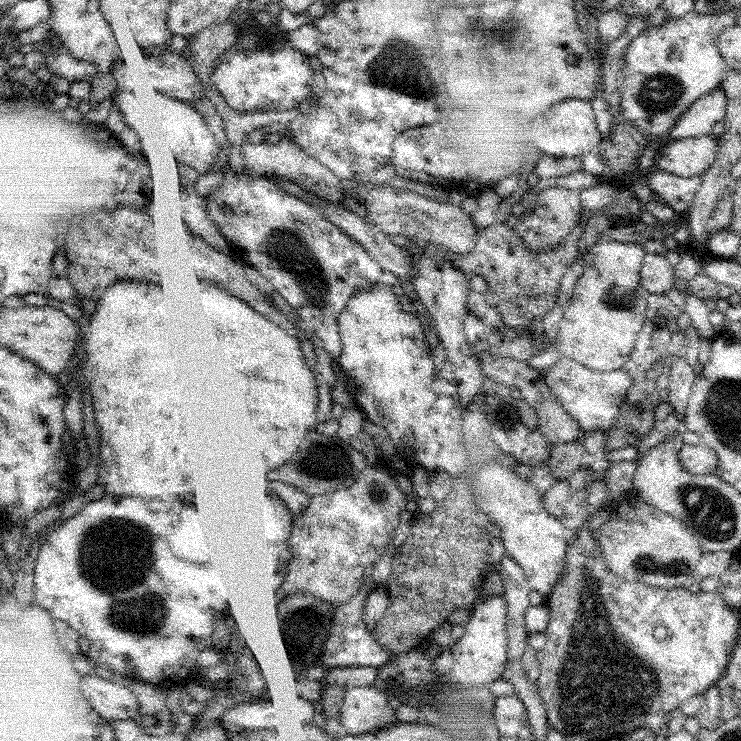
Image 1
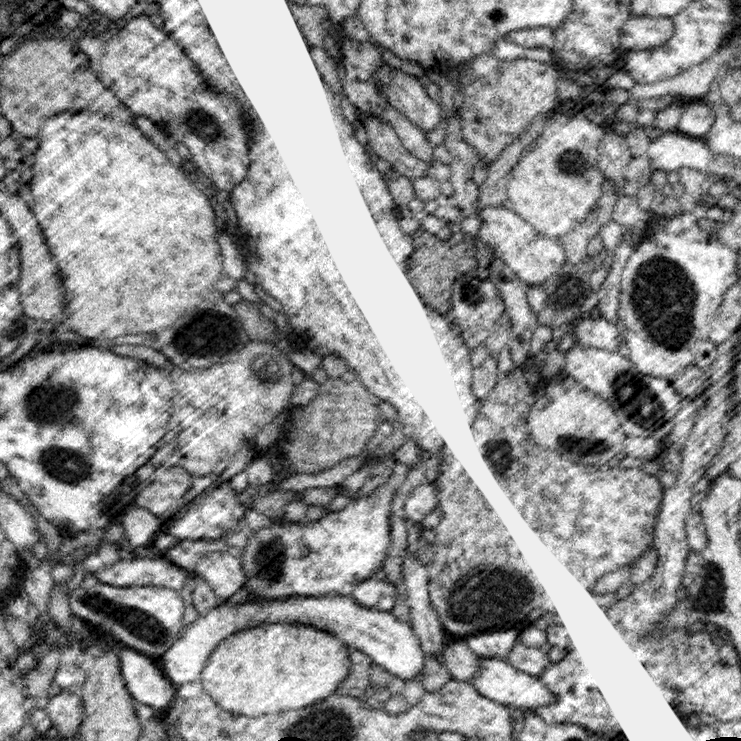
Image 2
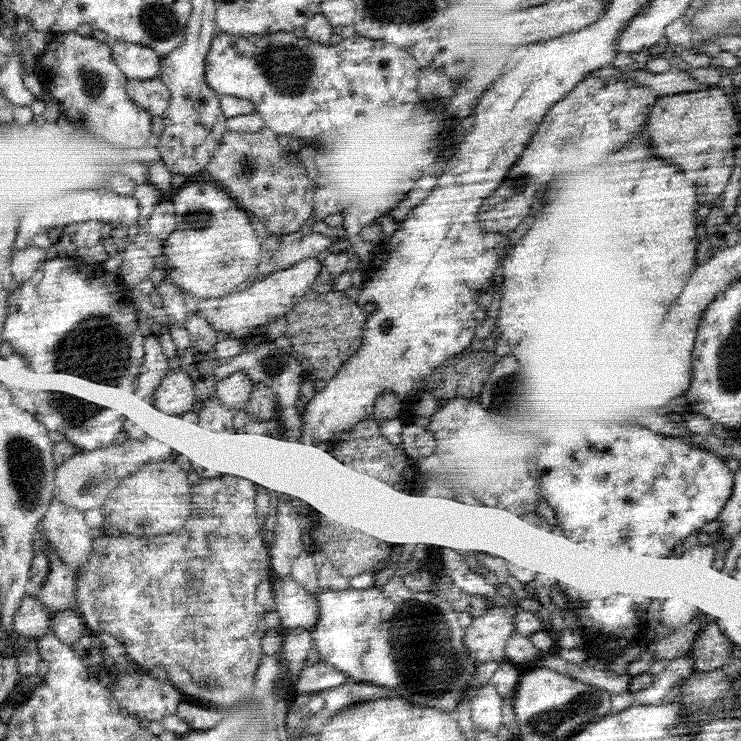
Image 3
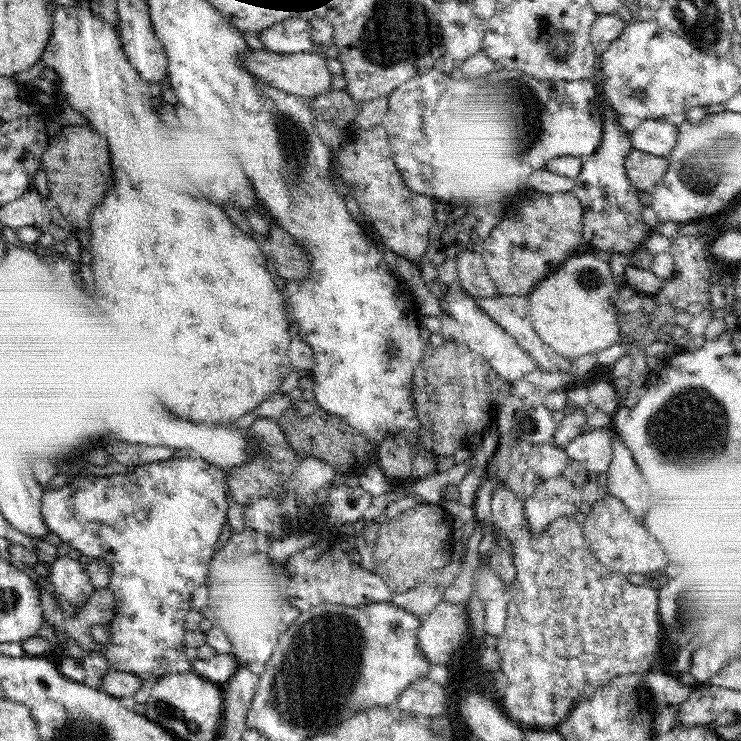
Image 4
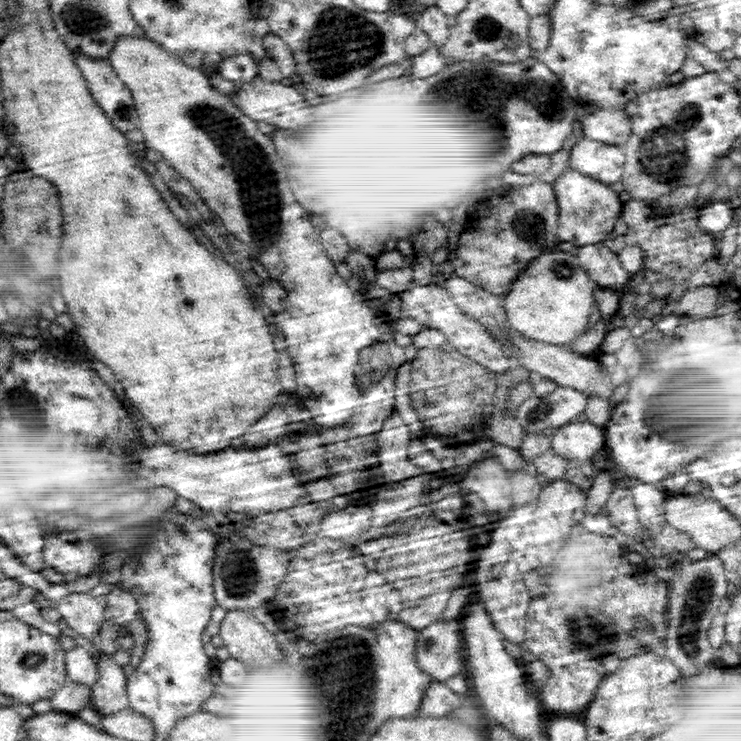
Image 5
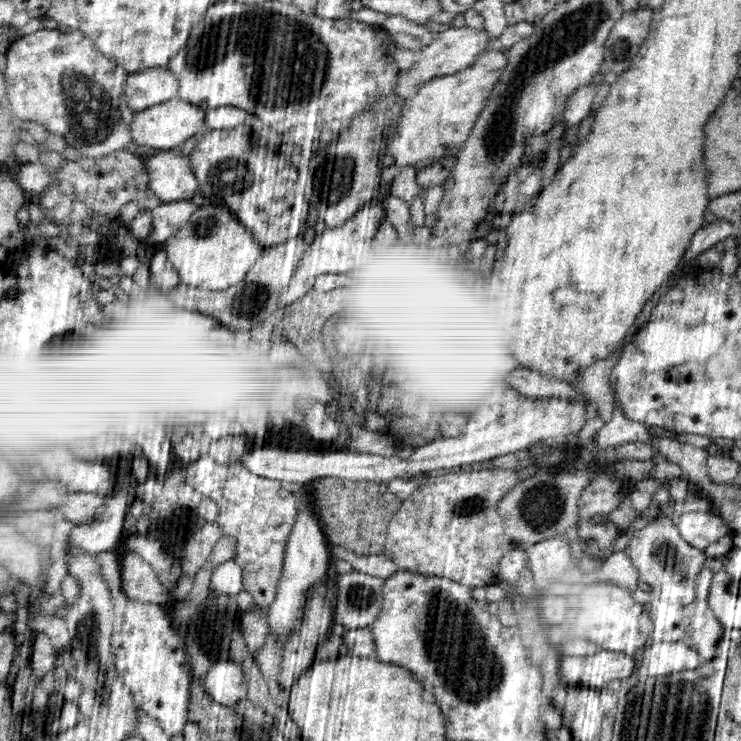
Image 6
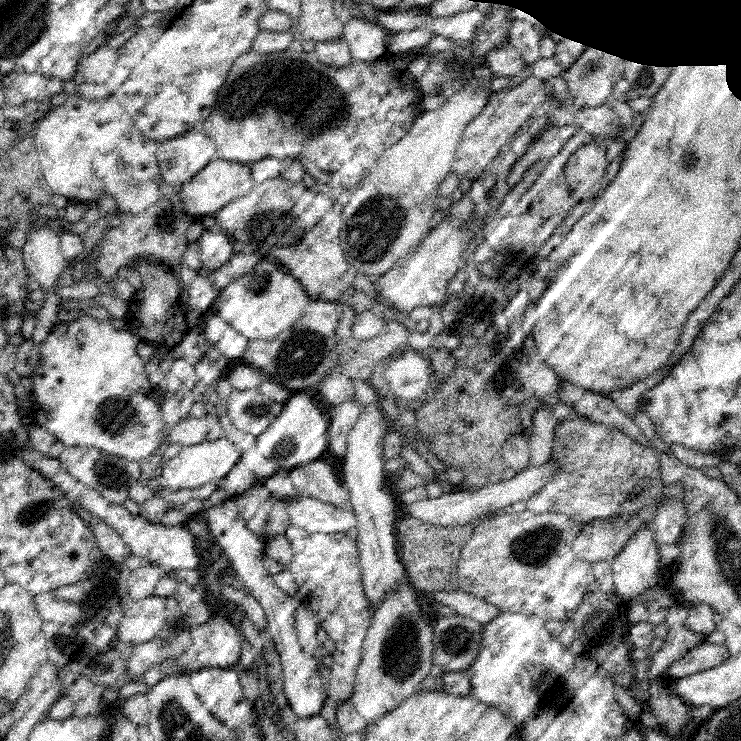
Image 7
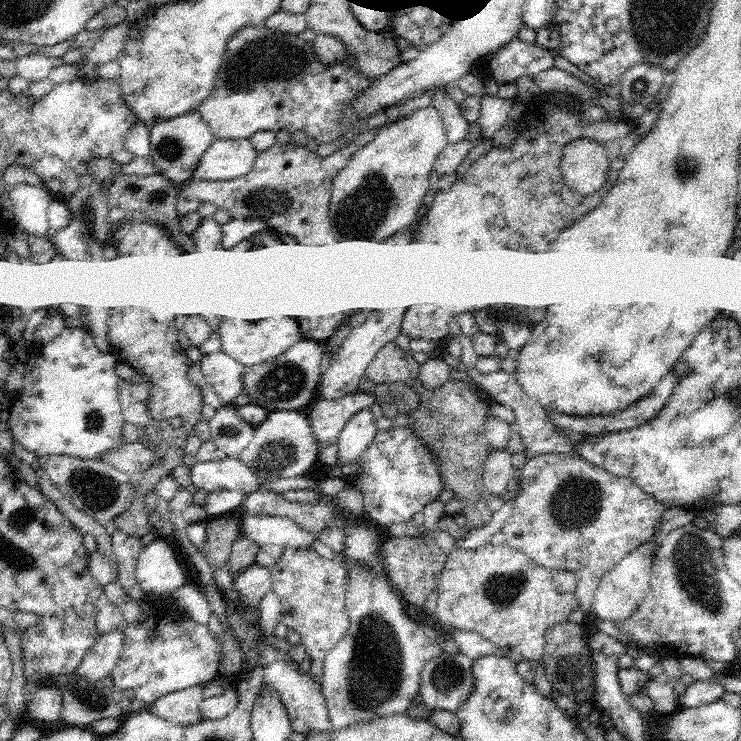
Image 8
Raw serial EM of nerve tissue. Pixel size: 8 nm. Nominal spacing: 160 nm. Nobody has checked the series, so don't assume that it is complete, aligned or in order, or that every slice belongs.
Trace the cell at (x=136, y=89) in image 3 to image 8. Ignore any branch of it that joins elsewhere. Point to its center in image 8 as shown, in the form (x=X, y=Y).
(x=226, y=159)

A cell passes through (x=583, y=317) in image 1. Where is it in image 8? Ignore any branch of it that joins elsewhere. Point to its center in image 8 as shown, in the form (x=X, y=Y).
(x=259, y=331)

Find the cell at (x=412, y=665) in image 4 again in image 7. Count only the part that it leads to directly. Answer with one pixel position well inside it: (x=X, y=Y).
(x=564, y=706)

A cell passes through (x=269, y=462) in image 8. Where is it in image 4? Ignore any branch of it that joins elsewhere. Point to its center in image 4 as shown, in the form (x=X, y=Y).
(x=593, y=452)

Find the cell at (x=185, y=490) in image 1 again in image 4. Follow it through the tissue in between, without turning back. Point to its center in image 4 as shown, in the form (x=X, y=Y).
(x=192, y=303)

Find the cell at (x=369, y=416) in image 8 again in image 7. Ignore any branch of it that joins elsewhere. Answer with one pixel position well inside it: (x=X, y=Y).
(x=377, y=510)

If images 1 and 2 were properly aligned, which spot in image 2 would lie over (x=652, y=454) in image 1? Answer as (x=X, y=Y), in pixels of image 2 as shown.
(x=579, y=333)

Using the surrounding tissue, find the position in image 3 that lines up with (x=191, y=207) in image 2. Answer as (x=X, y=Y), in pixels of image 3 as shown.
(x=533, y=268)

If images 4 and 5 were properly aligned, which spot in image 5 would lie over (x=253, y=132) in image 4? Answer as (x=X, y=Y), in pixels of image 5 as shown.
(x=215, y=166)

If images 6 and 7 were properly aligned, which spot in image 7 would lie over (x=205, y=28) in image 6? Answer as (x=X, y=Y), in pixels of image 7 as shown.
(x=237, y=86)

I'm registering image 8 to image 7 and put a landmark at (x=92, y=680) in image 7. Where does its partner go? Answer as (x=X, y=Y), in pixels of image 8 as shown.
(x=63, y=708)

